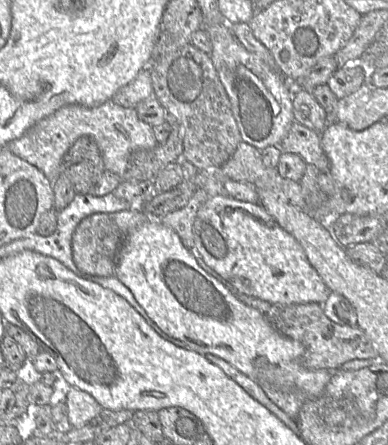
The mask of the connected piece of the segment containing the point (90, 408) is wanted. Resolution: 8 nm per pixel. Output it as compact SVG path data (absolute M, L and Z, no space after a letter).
M70 387L65 399L68 409L68 419L73 428L81 428L96 417L102 406L87 392L76 387Z

